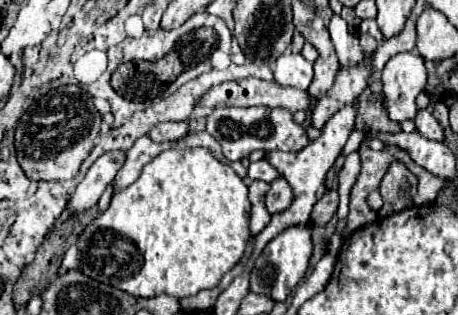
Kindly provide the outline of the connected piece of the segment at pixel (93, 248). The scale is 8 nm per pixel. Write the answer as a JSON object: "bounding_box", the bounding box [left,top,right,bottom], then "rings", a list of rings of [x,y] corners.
{"bounding_box":[77,147,251,299],"rings":[[[193,147],[193,149],[169,149],[163,151],[161,155],[157,155],[151,163],[147,163],[139,175],[139,179],[135,183],[131,183],[129,187],[121,189],[119,193],[113,195],[111,205],[93,217],[93,221],[83,229],[83,233],[77,237],[77,249],[79,249],[79,265],[77,269],[81,269],[81,273],[85,273],[87,277],[93,277],[93,281],[111,285],[115,289],[121,289],[133,297],[155,297],[159,293],[171,295],[175,299],[181,297],[189,297],[189,295],[197,295],[203,289],[213,289],[219,285],[221,277],[233,269],[237,265],[237,261],[243,257],[247,241],[249,241],[249,229],[247,229],[247,221],[249,221],[249,211],[251,211],[251,203],[247,199],[247,185],[243,183],[241,177],[237,177],[237,173],[227,165],[221,163],[211,149],[205,147]]]}

